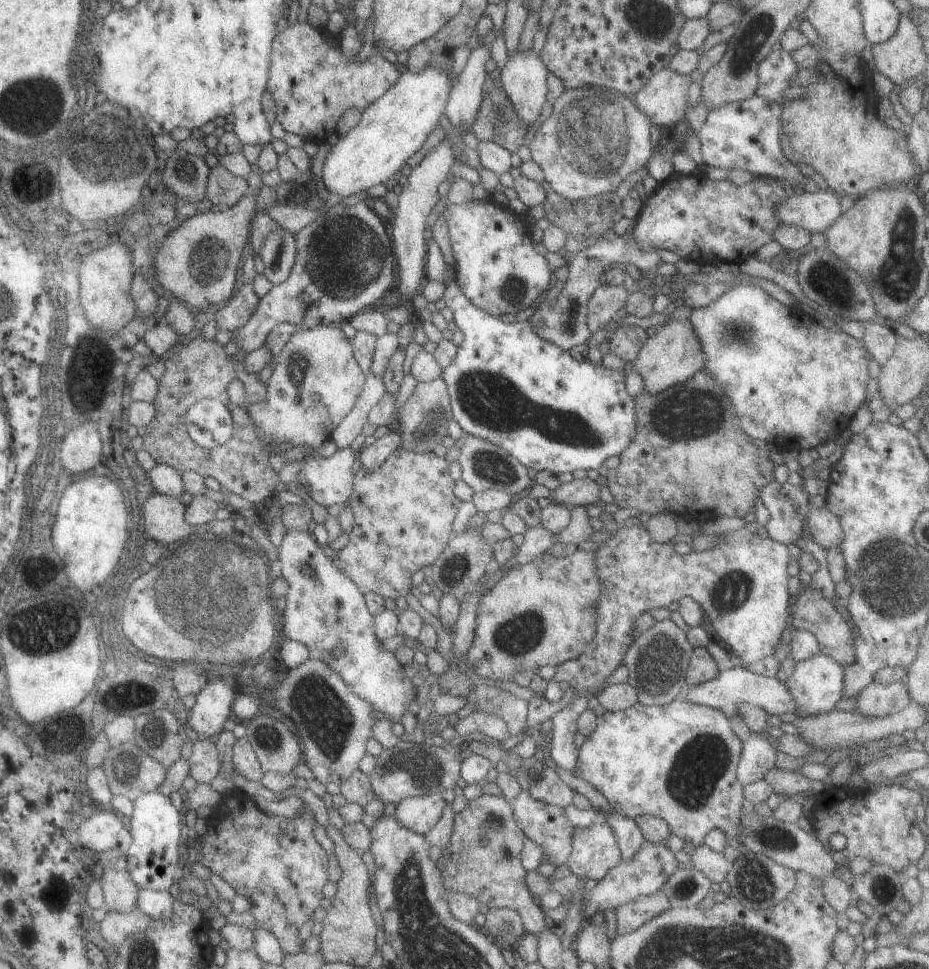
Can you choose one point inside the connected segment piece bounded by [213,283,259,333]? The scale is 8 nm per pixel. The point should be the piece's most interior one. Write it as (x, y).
(232, 315)

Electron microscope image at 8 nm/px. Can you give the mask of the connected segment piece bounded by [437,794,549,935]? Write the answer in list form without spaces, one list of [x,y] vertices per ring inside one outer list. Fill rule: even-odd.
[[[482,794],[454,814],[451,834],[441,849],[437,867],[445,890],[471,895],[488,908],[513,909],[520,916],[525,932],[536,935],[549,924],[540,906],[531,901],[532,894],[524,883],[526,870],[518,857],[524,839],[513,818],[510,803],[502,795]]]

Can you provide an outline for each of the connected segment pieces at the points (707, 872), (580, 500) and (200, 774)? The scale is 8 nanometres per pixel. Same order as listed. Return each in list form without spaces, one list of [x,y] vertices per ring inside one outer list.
[[[697,845],[690,854],[690,866],[700,872],[709,882],[723,882],[725,880],[731,863],[722,855],[709,850],[707,846]]]
[[[588,477],[571,479],[560,483],[557,488],[550,490],[548,501],[569,506],[584,506],[599,504],[600,484]]]
[[[198,738],[193,744],[188,760],[188,775],[197,783],[209,783],[220,767],[217,749],[211,739]]]

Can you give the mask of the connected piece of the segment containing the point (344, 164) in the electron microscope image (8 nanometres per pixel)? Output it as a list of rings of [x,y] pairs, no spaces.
[[[423,67],[415,74],[401,69],[397,80],[362,110],[359,122],[331,146],[321,168],[321,182],[328,192],[349,196],[398,176],[400,168],[437,126],[453,84],[447,76],[450,72],[450,67],[445,71]]]

